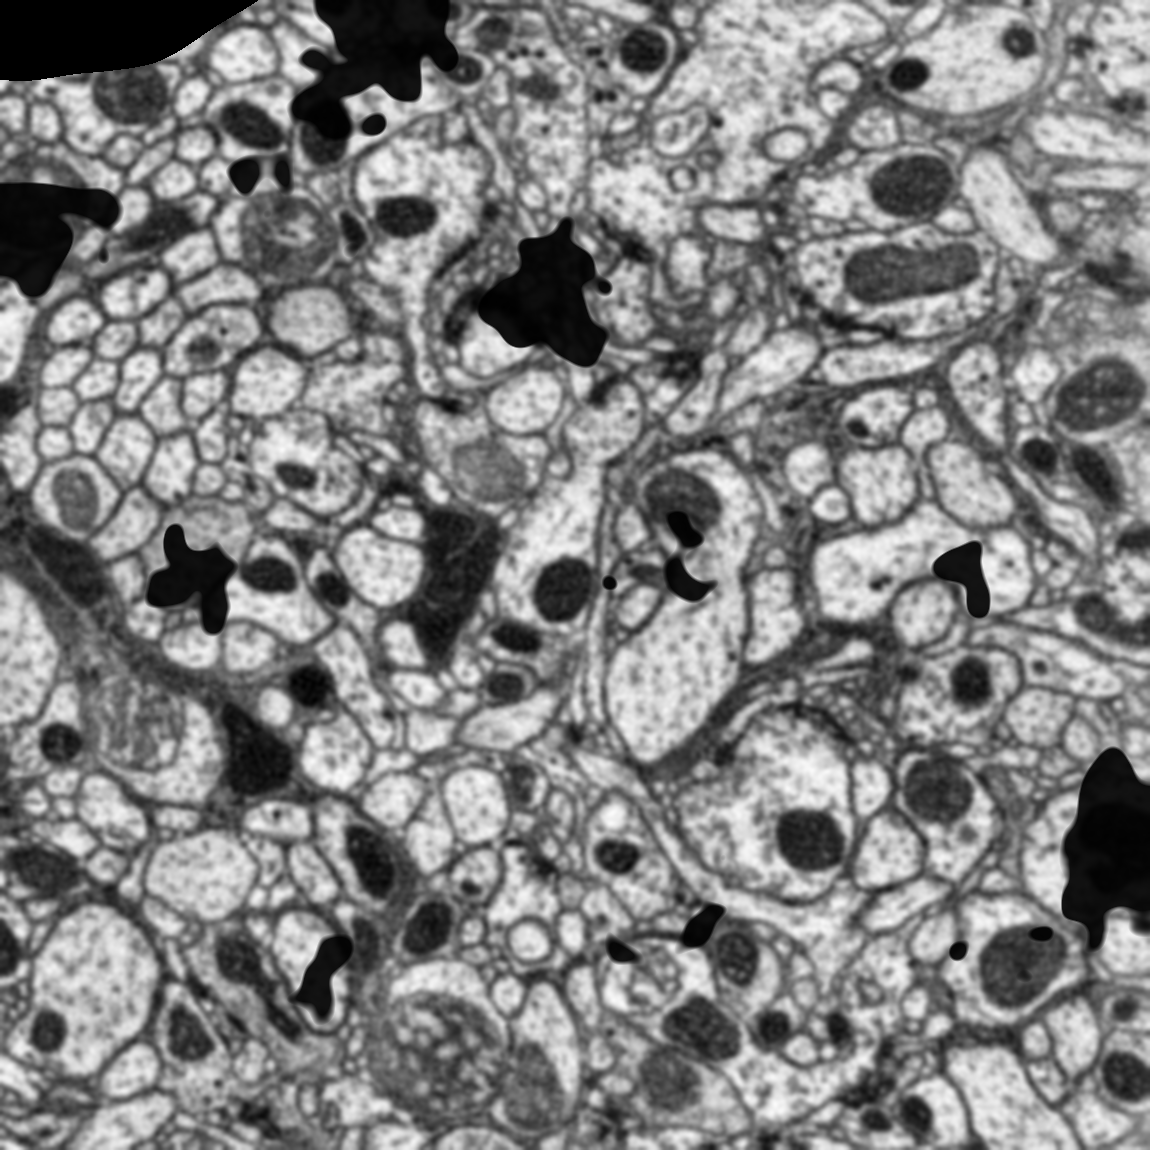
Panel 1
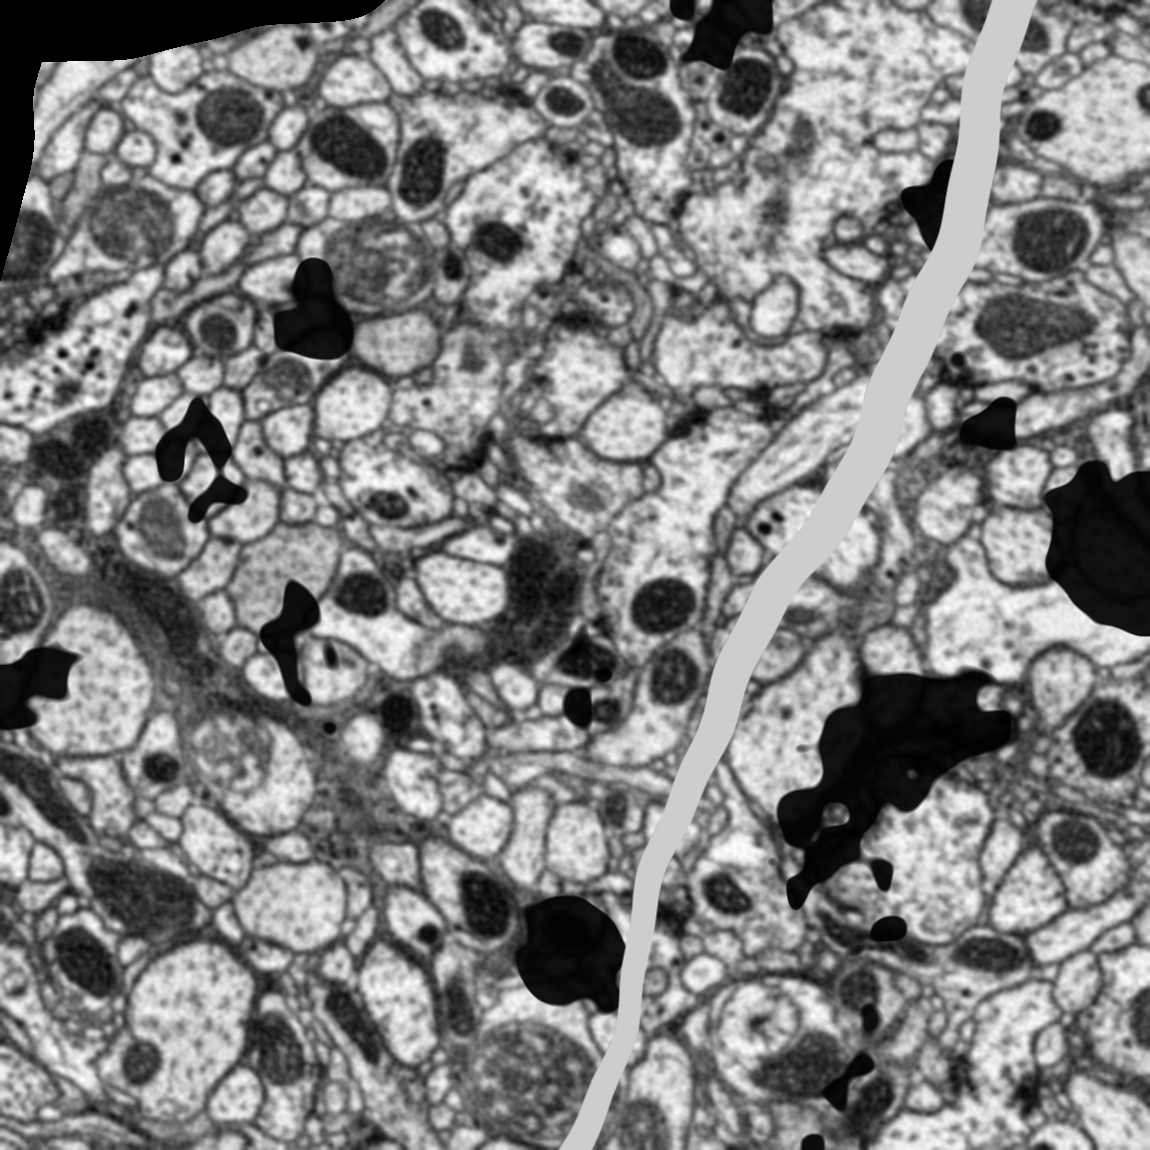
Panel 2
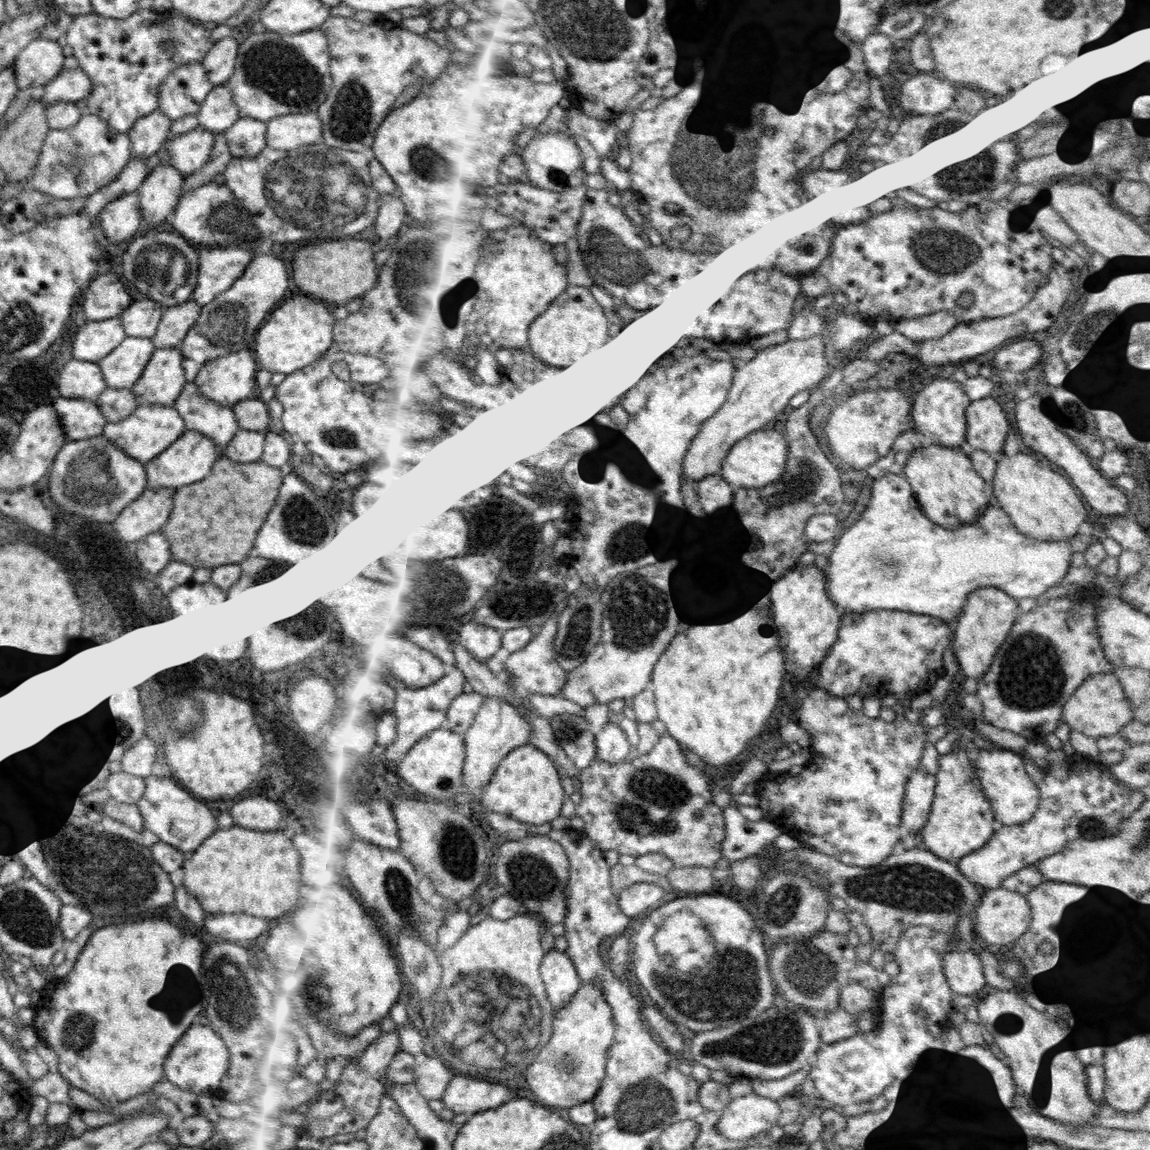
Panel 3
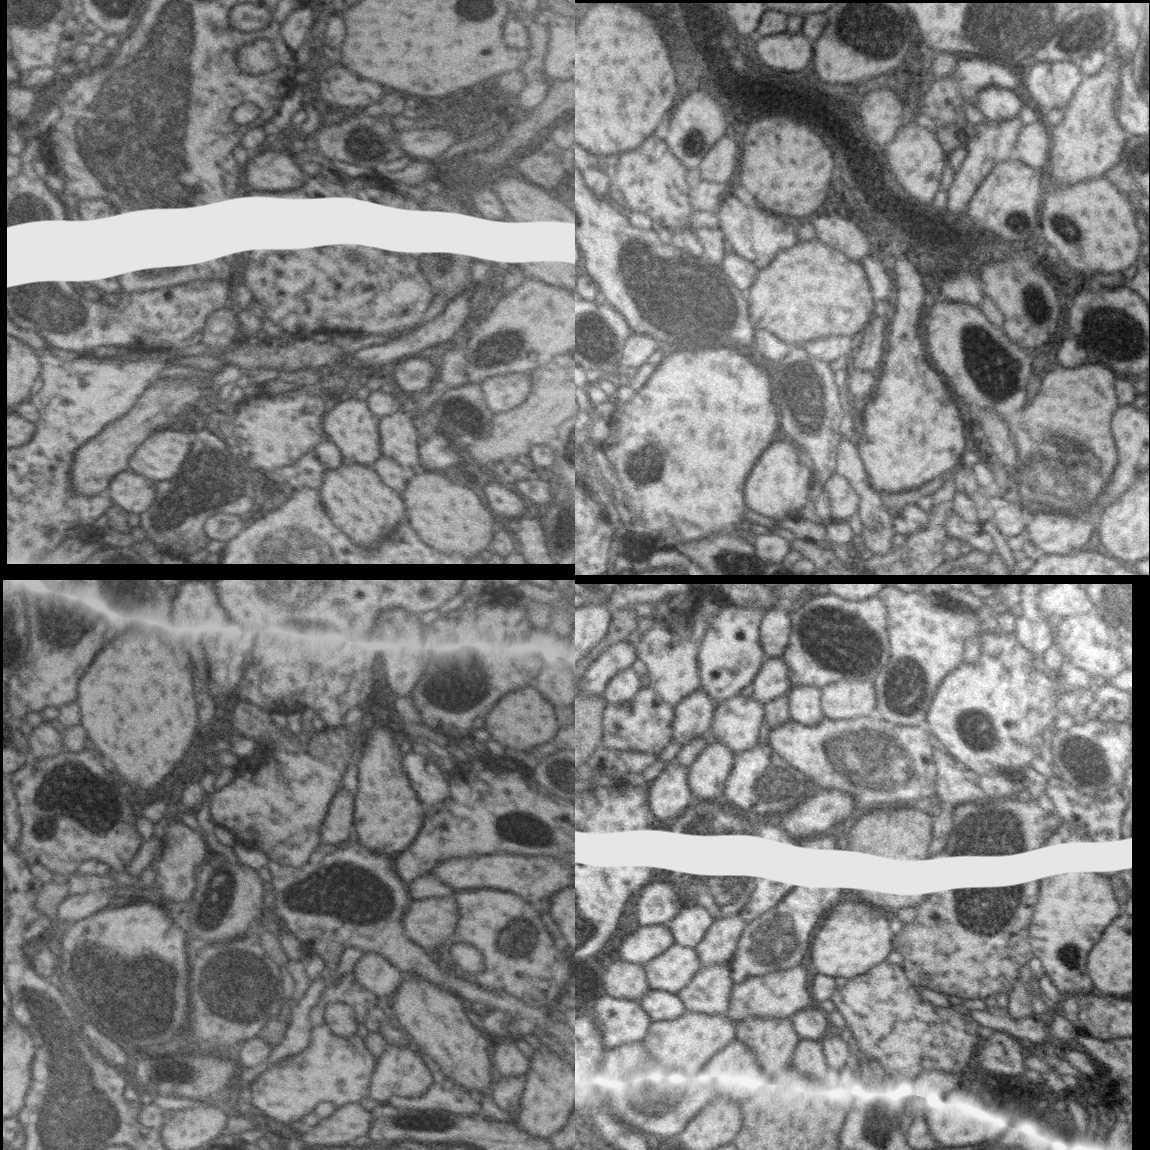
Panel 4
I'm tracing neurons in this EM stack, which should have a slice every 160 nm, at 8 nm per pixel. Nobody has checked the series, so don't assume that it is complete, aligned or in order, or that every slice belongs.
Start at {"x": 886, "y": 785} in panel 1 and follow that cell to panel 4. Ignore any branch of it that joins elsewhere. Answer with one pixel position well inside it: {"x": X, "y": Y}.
{"x": 340, "y": 817}

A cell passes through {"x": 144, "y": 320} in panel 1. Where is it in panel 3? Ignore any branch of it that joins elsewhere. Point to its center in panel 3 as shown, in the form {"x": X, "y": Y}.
{"x": 176, "y": 321}

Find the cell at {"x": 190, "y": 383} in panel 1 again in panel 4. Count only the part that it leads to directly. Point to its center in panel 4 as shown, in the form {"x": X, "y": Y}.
{"x": 783, "y": 992}

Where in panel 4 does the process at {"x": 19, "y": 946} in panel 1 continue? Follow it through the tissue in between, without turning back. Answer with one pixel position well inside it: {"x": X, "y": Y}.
{"x": 592, "y": 335}

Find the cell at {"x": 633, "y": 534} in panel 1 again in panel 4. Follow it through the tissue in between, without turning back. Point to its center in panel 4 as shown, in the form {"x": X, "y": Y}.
{"x": 131, "y": 492}

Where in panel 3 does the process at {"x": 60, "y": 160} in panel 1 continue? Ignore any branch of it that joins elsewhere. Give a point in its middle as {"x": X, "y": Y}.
{"x": 75, "y": 162}

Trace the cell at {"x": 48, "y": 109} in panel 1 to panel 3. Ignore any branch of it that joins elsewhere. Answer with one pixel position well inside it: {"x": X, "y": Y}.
{"x": 70, "y": 85}

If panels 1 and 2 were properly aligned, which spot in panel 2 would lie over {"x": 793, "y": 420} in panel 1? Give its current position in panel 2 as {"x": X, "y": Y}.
{"x": 930, "y": 469}

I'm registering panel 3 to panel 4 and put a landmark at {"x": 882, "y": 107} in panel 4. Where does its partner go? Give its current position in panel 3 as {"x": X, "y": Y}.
{"x": 306, "y": 695}

